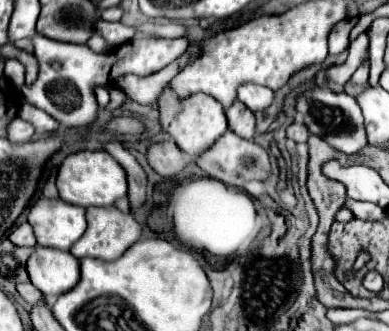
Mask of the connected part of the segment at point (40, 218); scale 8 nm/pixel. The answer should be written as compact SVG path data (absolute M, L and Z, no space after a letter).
M35 199L29 205L29 223L31 223L37 243L41 247L53 247L53 249L61 249L61 251L71 251L71 247L83 237L83 233L87 229L85 207L69 205L61 199Z

